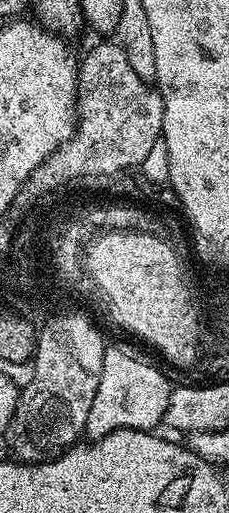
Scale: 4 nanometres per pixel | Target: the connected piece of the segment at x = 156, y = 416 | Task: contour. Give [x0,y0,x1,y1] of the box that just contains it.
[85,346,171,440]

